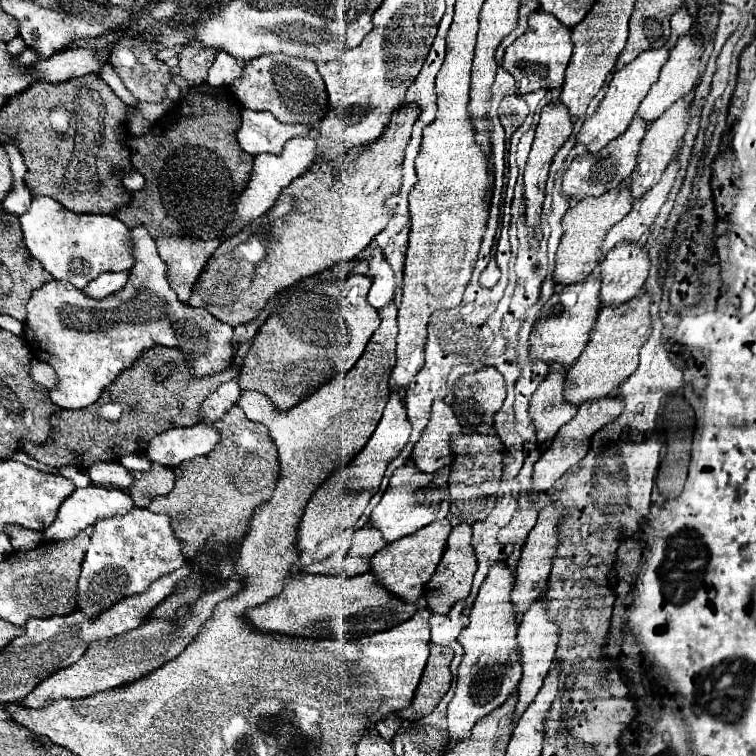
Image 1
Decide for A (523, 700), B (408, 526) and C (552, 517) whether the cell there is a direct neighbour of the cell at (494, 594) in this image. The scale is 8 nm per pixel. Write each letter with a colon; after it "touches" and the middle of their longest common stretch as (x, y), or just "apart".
A: touches (518, 656)
B: apart
C: touches (510, 599)

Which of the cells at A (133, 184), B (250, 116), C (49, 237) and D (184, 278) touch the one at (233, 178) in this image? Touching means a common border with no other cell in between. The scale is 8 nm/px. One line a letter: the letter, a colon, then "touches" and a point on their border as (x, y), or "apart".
A: touches (143, 177)
B: touches (237, 138)
C: touches (120, 220)
D: touches (187, 235)

